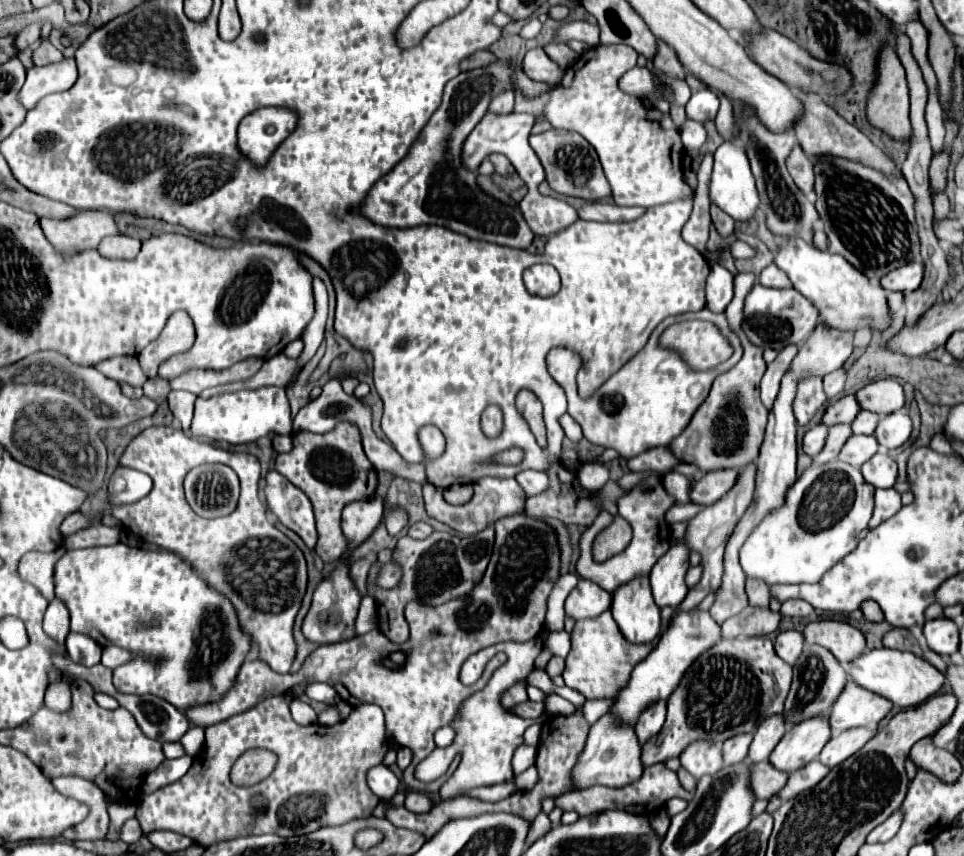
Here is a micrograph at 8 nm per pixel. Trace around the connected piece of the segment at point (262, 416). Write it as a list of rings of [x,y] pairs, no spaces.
[[[276,386],[220,394],[208,400],[198,398],[190,430],[194,436],[204,436],[210,440],[224,440],[230,444],[254,442],[268,434],[290,434],[292,432],[290,404],[288,404],[284,388],[276,388]]]

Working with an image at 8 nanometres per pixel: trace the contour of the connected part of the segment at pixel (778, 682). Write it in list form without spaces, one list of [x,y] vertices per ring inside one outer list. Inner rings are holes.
[[[754,636],[754,638],[732,638],[732,640],[720,640],[714,648],[704,652],[700,660],[696,660],[688,672],[682,676],[678,688],[668,698],[668,716],[662,726],[662,730],[642,746],[642,764],[644,768],[664,762],[666,758],[680,756],[680,752],[694,740],[712,740],[716,744],[722,744],[724,740],[744,734],[744,732],[756,732],[760,720],[766,720],[772,714],[778,714],[784,710],[784,700],[788,696],[788,688],[792,682],[792,668],[778,658],[774,652],[774,644],[766,636]]]

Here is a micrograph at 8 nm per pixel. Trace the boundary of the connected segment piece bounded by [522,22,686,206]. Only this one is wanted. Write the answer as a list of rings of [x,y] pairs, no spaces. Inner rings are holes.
[[[570,22],[564,28],[560,28],[556,42],[566,42],[568,38],[584,40],[586,44],[596,46],[594,62],[602,58],[598,54],[604,50],[604,64],[574,64],[572,68],[564,70],[548,58],[548,54],[542,48],[532,48],[526,52],[522,68],[528,74],[528,78],[536,82],[546,82],[556,86],[562,78],[562,82],[550,92],[550,102],[546,106],[546,116],[554,128],[560,130],[574,130],[582,134],[598,152],[600,162],[604,166],[606,178],[612,186],[612,198],[618,206],[648,206],[648,192],[644,182],[650,182],[650,206],[656,204],[668,204],[674,200],[684,200],[686,196],[670,196],[662,198],[662,184],[666,186],[670,182],[670,172],[676,170],[676,178],[682,184],[684,190],[684,178],[680,164],[674,168],[674,160],[680,162],[684,154],[684,146],[680,142],[680,134],[674,128],[674,122],[670,116],[658,112],[656,108],[648,110],[642,106],[640,98],[632,98],[624,94],[618,88],[618,80],[624,72],[636,66],[638,52],[632,46],[624,44],[600,44],[598,46],[598,26],[588,22]],[[656,176],[660,182],[660,188],[656,192]]]

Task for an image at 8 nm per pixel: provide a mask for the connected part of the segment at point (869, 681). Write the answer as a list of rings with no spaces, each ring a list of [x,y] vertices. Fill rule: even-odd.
[[[888,648],[864,652],[858,660],[852,662],[850,676],[852,676],[852,680],[856,680],[856,684],[860,684],[880,696],[886,696],[888,700],[892,700],[892,704],[896,704],[900,708],[914,708],[914,706],[922,704],[930,696],[938,694],[946,684],[946,676],[940,670],[936,670],[932,664],[928,664],[924,658],[920,658],[912,652],[888,650]]]

